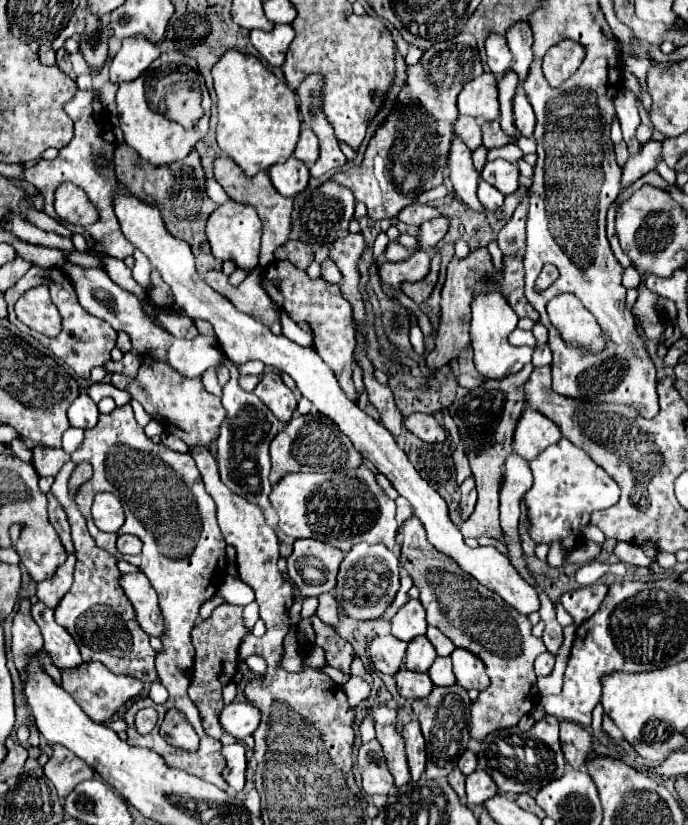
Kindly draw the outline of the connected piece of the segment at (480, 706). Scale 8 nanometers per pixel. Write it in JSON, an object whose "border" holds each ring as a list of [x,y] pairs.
{"border":[[[417,517],[403,523],[401,551],[407,555],[403,567],[421,591],[419,599],[427,611],[427,623],[447,635],[455,647],[475,653],[485,663],[491,685],[481,691],[479,699],[471,705],[471,737],[483,741],[489,731],[517,725],[537,701],[539,691],[533,661],[545,651],[543,641],[531,633],[531,621],[525,615],[517,615],[499,595],[481,587],[481,583],[465,573],[449,555],[437,551],[427,541],[425,527]]]}

